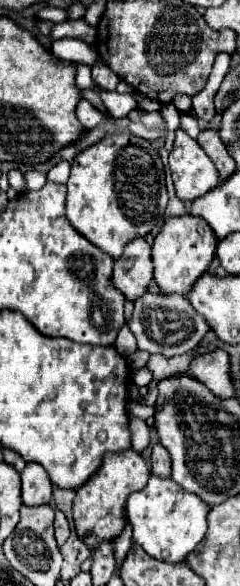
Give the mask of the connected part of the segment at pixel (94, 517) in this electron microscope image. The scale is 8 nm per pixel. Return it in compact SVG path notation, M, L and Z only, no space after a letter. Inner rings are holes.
M132 448L126 452L106 456L104 466L82 488L76 490L72 510L74 510L74 528L76 528L78 538L88 548L98 548L98 544L102 544L102 542L116 540L126 526L124 508L126 508L128 496L132 492L142 490L146 486L148 478L150 478L150 472L148 472L144 458L138 452L134 452Z

